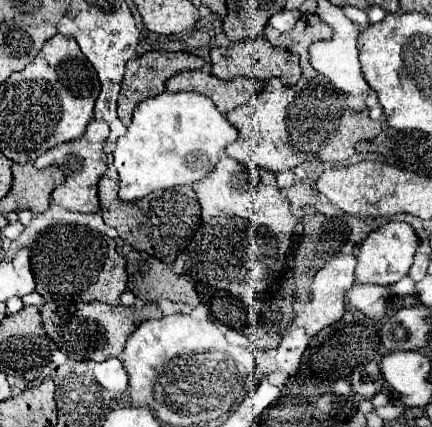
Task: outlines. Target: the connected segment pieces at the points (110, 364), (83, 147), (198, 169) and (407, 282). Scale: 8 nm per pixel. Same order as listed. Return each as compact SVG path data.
M108 357L106 361L98 363L94 369L96 381L114 393L122 393L128 389L128 373L124 371L122 363L116 357Z
M92 119L82 137L78 137L74 141L68 141L68 143L60 143L60 145L48 149L44 155L40 155L34 161L34 165L38 169L54 165L54 167L60 167L62 173L66 175L66 181L52 191L52 199L60 207L64 207L68 211L78 211L78 213L96 213L100 209L98 181L106 173L106 167L108 167L108 159L106 159L106 153L102 149L108 133L110 133L110 129L108 129L108 125L104 121Z
M182 91L182 93L162 93L154 99L142 101L134 109L134 119L126 131L116 141L114 149L114 167L118 169L120 175L120 199L122 201L136 201L146 197L150 191L156 189L170 189L174 185L188 185L194 181L200 181L206 177L214 165L220 159L220 153L224 147L232 141L236 141L238 131L234 125L228 123L228 119L216 109L216 105L210 101L210 97L204 97L194 91Z
M404 277L402 281L390 285L390 293L398 295L398 297L406 297L406 295L414 295L414 281L410 277Z

